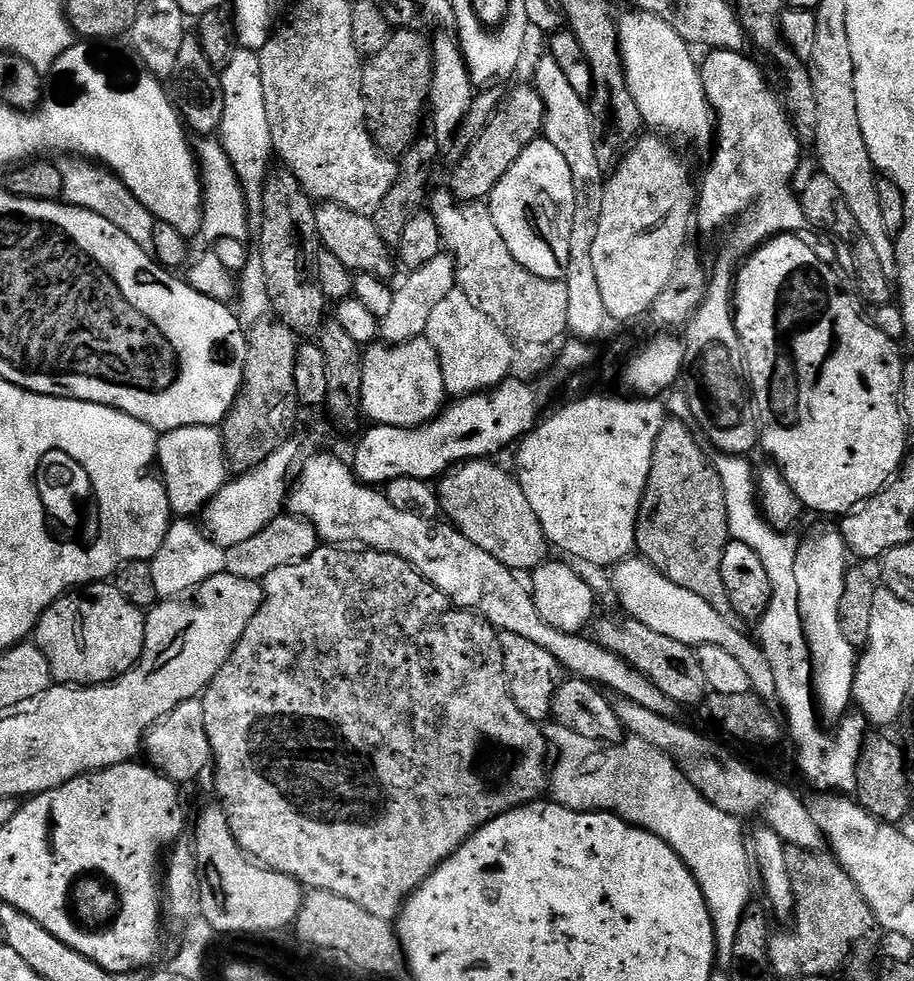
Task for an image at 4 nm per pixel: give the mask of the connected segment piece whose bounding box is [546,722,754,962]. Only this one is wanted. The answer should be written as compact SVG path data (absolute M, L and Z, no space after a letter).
M555 722L547 725L546 735L549 745L554 749L554 763L546 781L547 795L552 795L549 796L551 803L575 812L609 812L627 824L662 838L662 842L666 842L694 874L712 915L717 957L724 962L729 960L739 922L752 900L752 884L754 888L754 864L746 843L745 825L740 825L743 823L737 817L718 810L718 806L702 798L702 794L698 794L696 787L683 776L679 766L668 754L655 749L641 738L629 735L619 743L596 743Z

